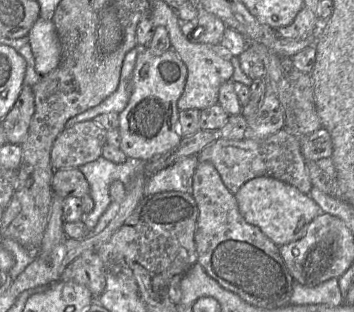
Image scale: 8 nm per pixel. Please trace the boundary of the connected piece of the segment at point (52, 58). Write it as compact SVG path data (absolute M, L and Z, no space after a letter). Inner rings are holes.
M41 17L28 33L35 59L35 70L41 76L54 70L60 63L61 45L53 21Z

